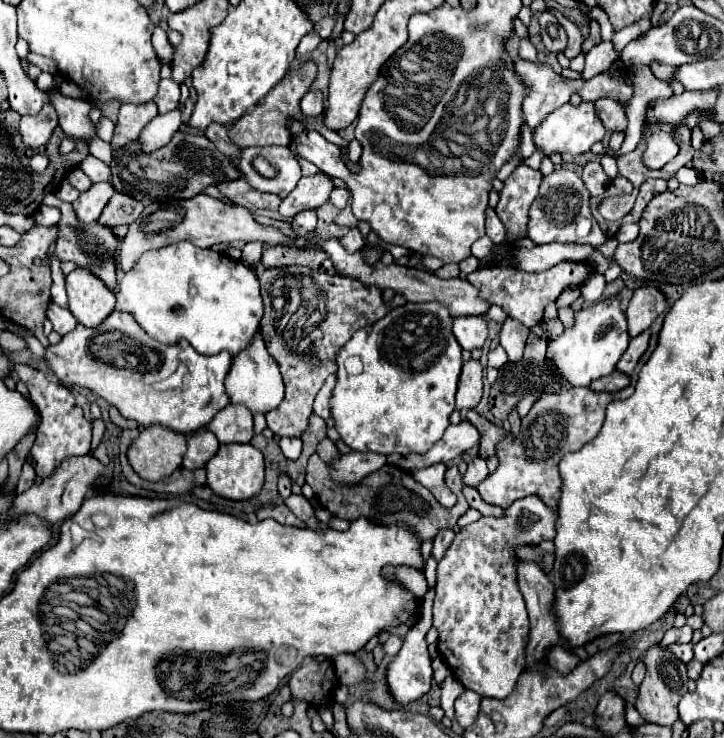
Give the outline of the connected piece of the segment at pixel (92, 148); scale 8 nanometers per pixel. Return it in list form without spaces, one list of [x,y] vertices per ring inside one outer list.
[[[93,137],[89,141],[89,152],[104,163],[110,165],[112,161],[112,150],[109,143],[102,141],[98,137]]]

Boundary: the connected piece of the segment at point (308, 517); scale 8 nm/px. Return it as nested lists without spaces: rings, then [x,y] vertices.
[[[290,495],[284,503],[288,505],[288,509],[290,509],[298,519],[302,519],[304,523],[308,523],[310,529],[318,529],[318,519],[314,517],[314,509],[312,509],[310,501],[306,501],[304,497],[298,497],[298,495]]]

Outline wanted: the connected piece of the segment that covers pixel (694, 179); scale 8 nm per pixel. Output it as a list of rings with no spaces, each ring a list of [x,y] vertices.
[[[682,167],[676,174],[677,180],[684,185],[694,186],[702,179],[699,171],[692,167]]]

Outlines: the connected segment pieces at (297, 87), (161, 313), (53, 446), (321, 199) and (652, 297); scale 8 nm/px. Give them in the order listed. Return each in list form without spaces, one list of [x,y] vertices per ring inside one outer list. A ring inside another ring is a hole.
[[[306,61],[300,63],[296,69],[286,75],[280,85],[276,85],[256,107],[252,107],[246,115],[242,115],[238,121],[234,121],[228,129],[228,137],[234,145],[238,147],[252,147],[252,145],[290,145],[292,133],[288,129],[290,121],[302,121],[302,111],[300,111],[300,99],[308,93],[312,87],[314,79],[318,75],[316,63]]]
[[[172,243],[144,253],[118,281],[114,293],[116,311],[130,313],[152,339],[164,345],[186,339],[202,355],[220,351],[236,355],[260,329],[262,299],[254,269],[218,251],[192,247],[192,243]]]
[[[14,365],[14,371],[30,391],[30,399],[40,413],[40,427],[36,431],[36,441],[32,445],[32,461],[36,475],[46,479],[52,475],[56,465],[72,455],[88,455],[92,441],[92,425],[84,419],[82,409],[76,405],[74,395],[58,381],[50,381],[42,371],[32,369],[30,365]]]
[[[318,173],[314,177],[302,177],[300,183],[296,185],[296,189],[292,191],[292,195],[282,199],[278,213],[282,217],[290,219],[304,209],[318,209],[320,205],[324,205],[328,201],[332,187],[334,187],[332,181],[324,173]]]
[[[640,287],[634,291],[630,305],[626,309],[628,317],[628,335],[634,339],[642,331],[646,331],[654,319],[666,309],[666,297],[654,287]]]

